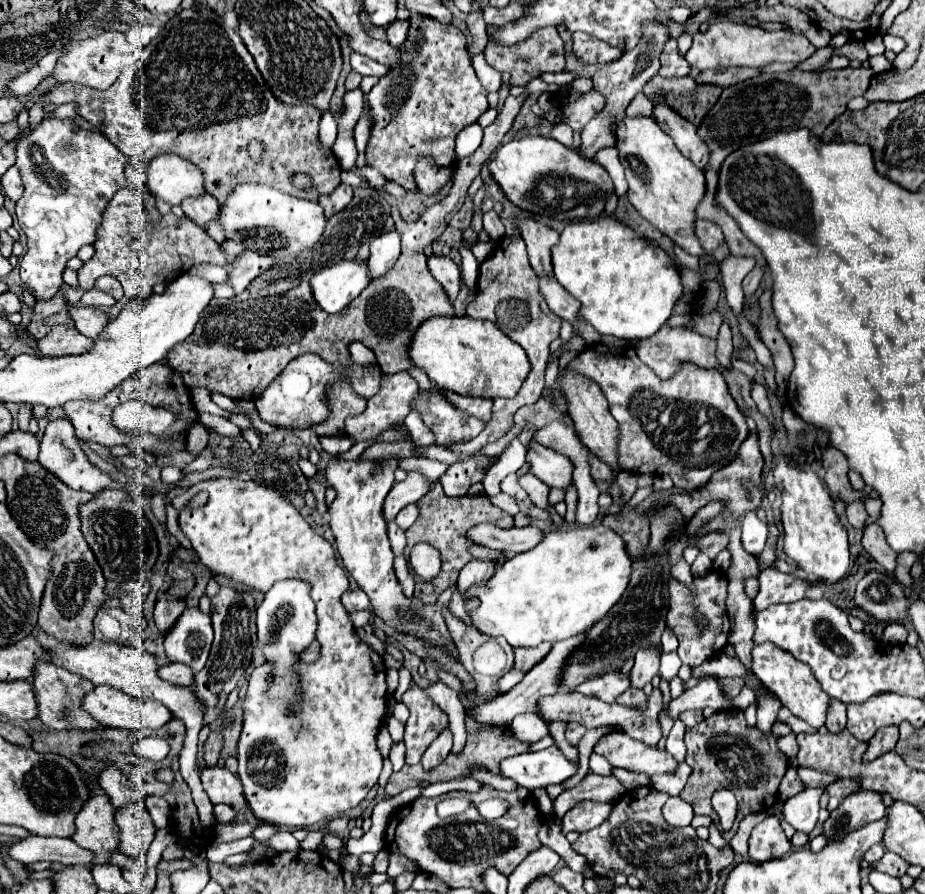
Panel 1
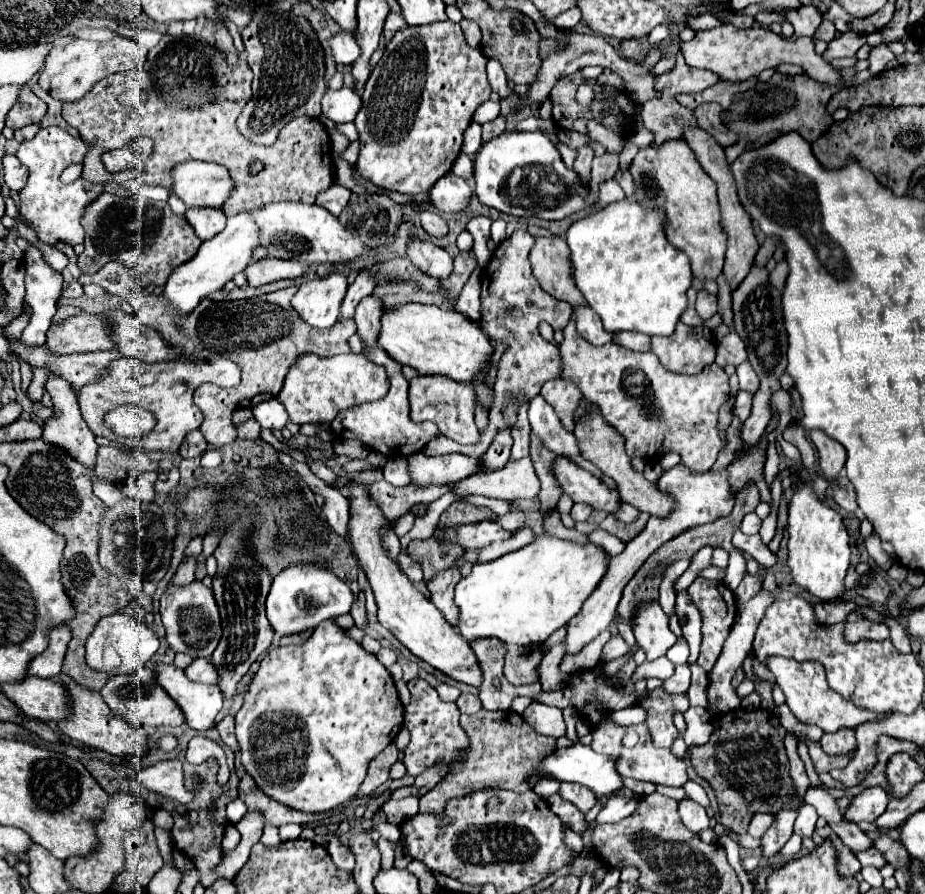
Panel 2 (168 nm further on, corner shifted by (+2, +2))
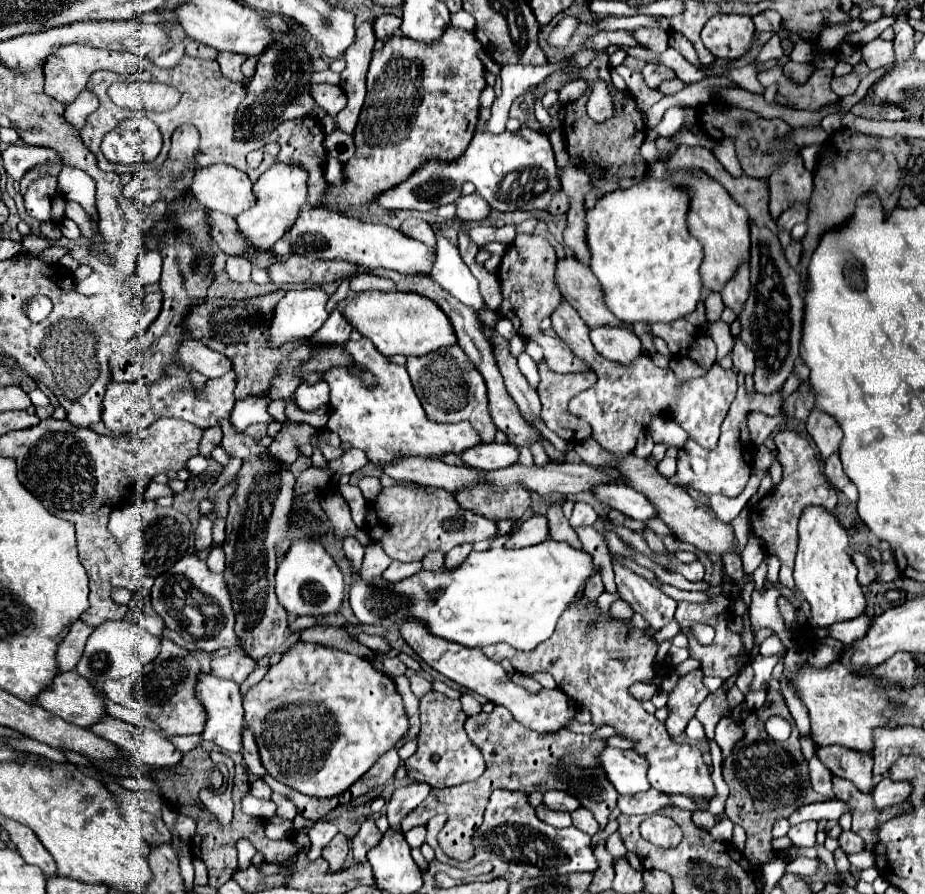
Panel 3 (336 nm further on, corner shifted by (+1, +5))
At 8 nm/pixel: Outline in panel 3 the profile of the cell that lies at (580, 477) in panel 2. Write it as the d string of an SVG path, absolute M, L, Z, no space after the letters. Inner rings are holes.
M599 483L593 489L593 495L609 505L611 509L631 517L631 519L639 519L639 521L647 521L651 517L655 517L655 509L653 505L635 489L631 489L629 485L621 485L621 483Z

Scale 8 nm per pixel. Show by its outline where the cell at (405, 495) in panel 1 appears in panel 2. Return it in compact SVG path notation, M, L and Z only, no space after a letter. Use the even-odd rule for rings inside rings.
M422 452L408 456L410 476L414 484L450 484L464 480L482 470L482 458L470 458L464 454L446 454L446 456L424 456Z

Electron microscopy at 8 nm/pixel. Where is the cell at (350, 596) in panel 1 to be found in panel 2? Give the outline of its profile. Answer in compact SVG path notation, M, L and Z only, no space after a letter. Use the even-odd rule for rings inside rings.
M298 562L284 568L274 578L268 600L266 600L266 614L276 634L282 636L282 634L292 634L292 632L302 632L302 630L318 626L320 622L328 618L348 614L352 602L354 602L354 594L350 586L344 580L340 580L336 574L314 564Z

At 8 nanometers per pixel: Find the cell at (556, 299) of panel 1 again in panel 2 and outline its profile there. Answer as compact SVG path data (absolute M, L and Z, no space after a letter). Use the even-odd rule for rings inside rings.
M578 306L574 308L574 316L576 316L576 326L578 326L578 334L588 340L594 346L602 346L602 344L610 344L614 342L614 334L606 332L602 328L602 320L598 318L598 314L594 314L594 310Z

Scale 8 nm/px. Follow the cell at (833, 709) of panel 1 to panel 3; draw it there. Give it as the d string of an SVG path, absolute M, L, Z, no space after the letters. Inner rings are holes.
M827 745L817 749L817 757L825 767L829 767L835 775L849 779L855 783L855 787L863 793L869 793L873 789L871 781L871 769L873 769L873 757L855 751L849 747L839 747L839 745Z

